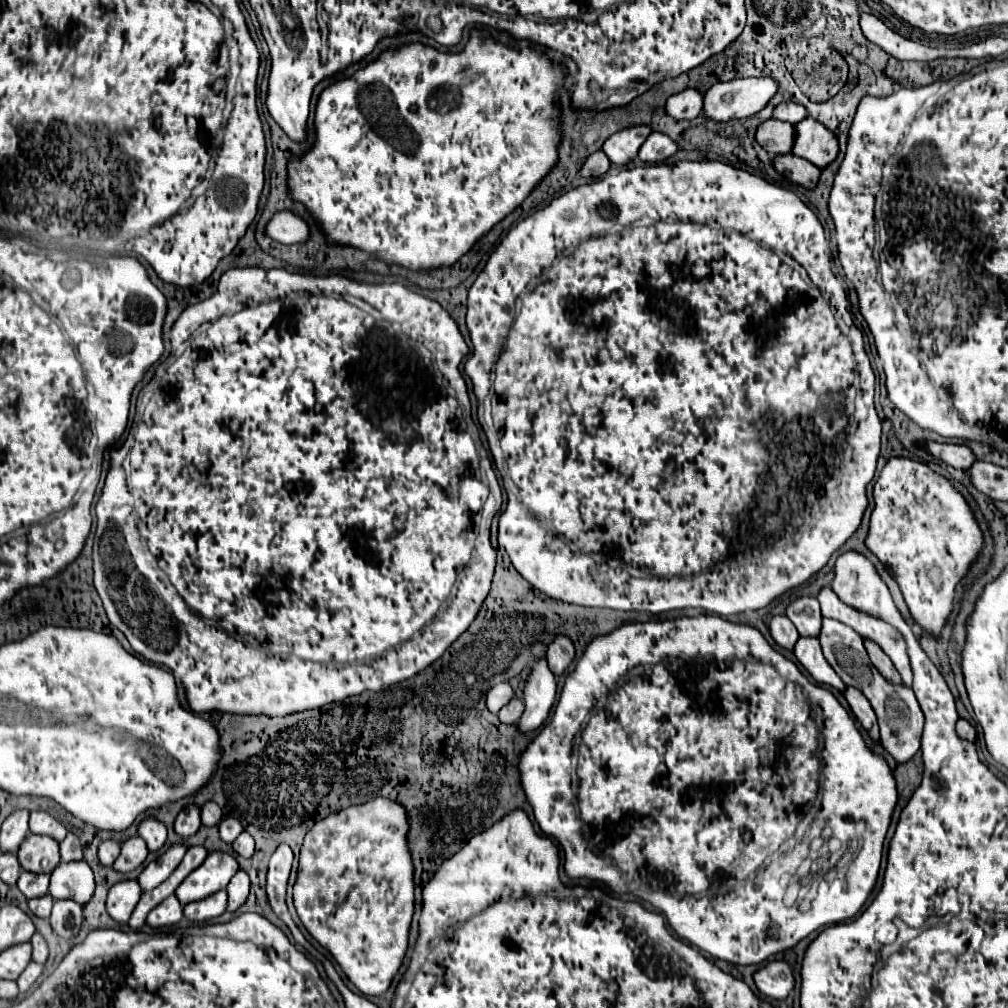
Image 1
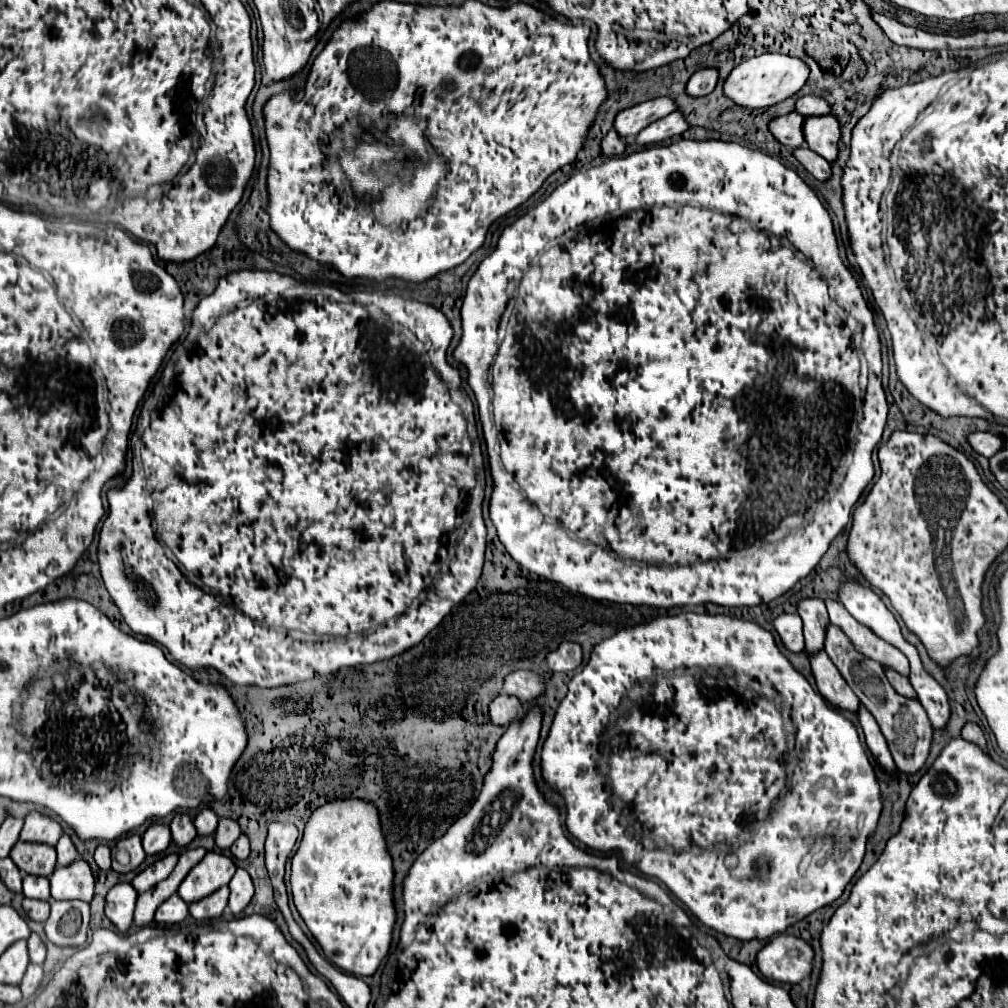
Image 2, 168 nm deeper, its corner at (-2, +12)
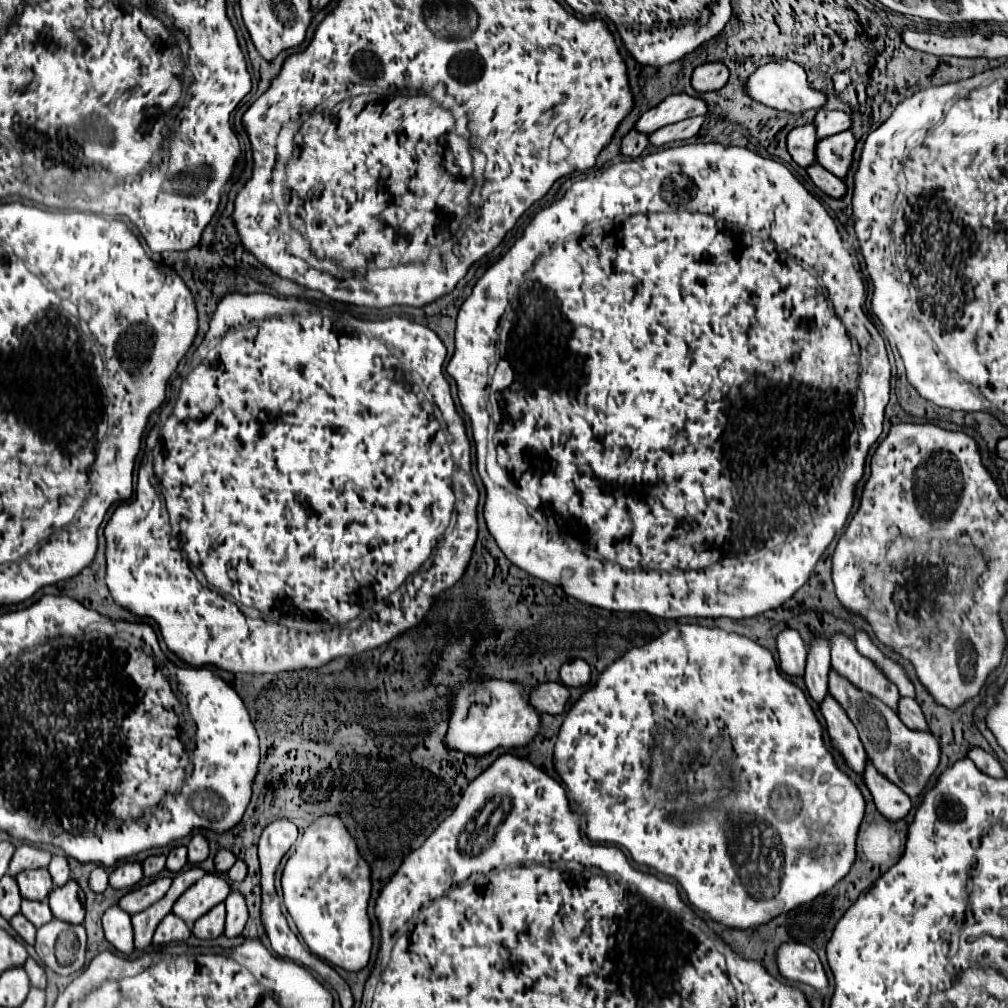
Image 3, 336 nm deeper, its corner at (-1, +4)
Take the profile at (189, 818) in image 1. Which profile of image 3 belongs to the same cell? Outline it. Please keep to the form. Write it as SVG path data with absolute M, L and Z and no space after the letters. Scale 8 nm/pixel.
M176 846L170 854L168 854L168 860L166 860L166 868L170 872L180 872L182 868L186 868L188 864L188 858L186 858L186 848L184 846Z

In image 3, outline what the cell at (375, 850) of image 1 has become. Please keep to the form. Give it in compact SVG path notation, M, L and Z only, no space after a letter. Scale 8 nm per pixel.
M322 816L304 830L302 840L296 842L294 852L284 864L282 894L284 894L286 910L296 922L304 942L316 956L330 962L332 966L340 966L350 972L362 970L368 964L370 950L372 950L372 926L366 914L368 898L370 898L370 870L366 862L358 858L354 840L350 838L350 834L346 834L346 826L342 826L338 818Z

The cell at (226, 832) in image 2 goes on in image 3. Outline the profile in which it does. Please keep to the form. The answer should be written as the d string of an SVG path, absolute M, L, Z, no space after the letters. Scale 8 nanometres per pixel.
M220 850L220 852L216 854L216 858L214 858L216 872L226 874L226 872L232 868L234 862L236 862L236 858L234 858L234 854L230 854L230 850Z

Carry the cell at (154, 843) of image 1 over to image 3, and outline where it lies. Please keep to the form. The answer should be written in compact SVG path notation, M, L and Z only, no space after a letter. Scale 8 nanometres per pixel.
M148 856L144 862L142 862L142 868L144 868L144 876L146 878L152 878L156 874L160 874L164 870L164 862L166 862L166 856Z

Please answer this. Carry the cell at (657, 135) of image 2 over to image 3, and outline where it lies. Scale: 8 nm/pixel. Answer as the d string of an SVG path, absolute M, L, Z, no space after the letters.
M696 116L696 118L686 118L682 122L676 122L676 124L662 126L660 130L650 134L650 144L664 146L664 144L670 144L670 142L690 140L690 138L694 138L698 134L698 130L702 128L704 120L706 120L704 116Z

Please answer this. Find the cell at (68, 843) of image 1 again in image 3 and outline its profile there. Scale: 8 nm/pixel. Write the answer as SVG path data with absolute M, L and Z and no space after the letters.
M54 856L50 866L48 866L48 872L52 876L52 882L54 886L64 886L68 882L68 876L70 876L70 868L68 868L68 860L64 856Z

